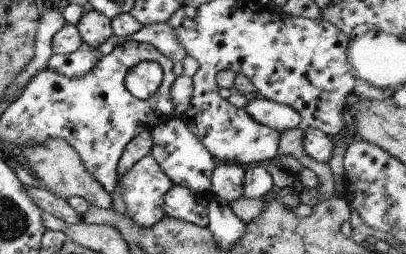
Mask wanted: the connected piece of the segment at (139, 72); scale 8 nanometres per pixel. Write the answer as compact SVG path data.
M143 61L129 70L126 76L126 88L132 96L146 100L156 92L163 80L163 70L158 63Z

